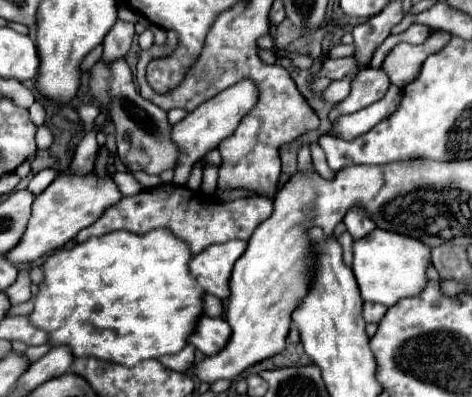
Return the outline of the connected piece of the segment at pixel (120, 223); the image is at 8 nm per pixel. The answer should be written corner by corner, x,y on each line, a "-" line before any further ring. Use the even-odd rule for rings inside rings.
160,185
148,191
144,189
142,193
124,197
120,203
110,207
94,225
82,229
74,237
74,241
84,243
90,237
100,237
104,233
120,229
136,235
144,235
152,229
168,229
178,239
188,243
192,255
198,255
200,251
204,251
208,245
214,243
224,243
230,239
248,241
254,229
272,215
272,201
268,199
236,199
232,203
214,203
214,205
208,205
204,201
206,199
202,195
180,185

